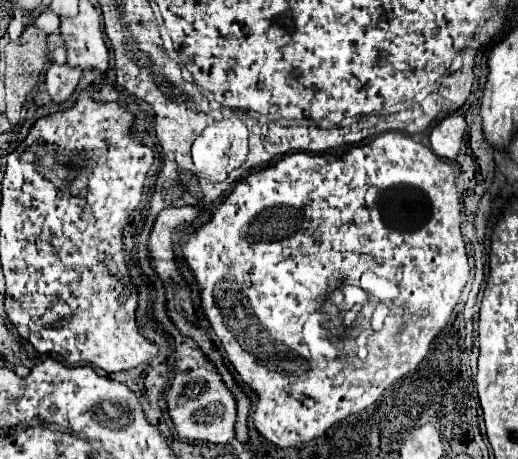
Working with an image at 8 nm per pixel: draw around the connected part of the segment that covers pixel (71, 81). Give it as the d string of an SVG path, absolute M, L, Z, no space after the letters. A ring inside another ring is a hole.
M53 62L47 68L47 76L45 76L45 88L49 96L53 98L53 102L67 100L77 88L79 76L81 76L81 68L71 68L69 64Z

